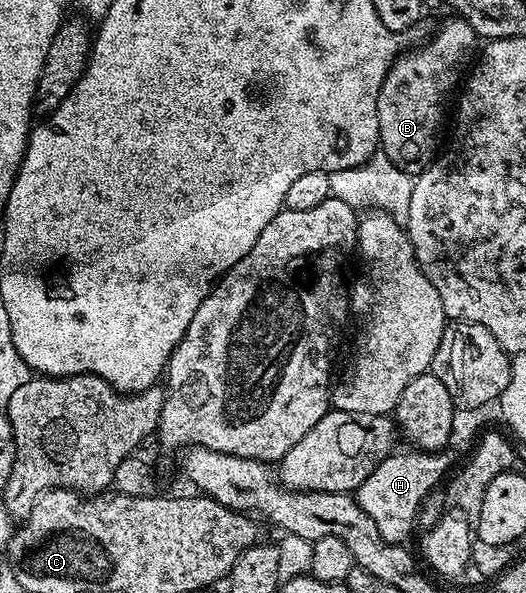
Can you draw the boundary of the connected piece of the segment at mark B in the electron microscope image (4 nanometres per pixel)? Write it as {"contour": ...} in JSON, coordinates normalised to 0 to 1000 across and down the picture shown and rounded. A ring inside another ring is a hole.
{"contour":[[[856,32],[863,34],[844,35],[833,56],[797,88],[759,93],[734,120],[722,145],[715,236],[724,261],[760,287],[781,293],[804,290],[835,255],[833,221],[848,196],[848,174],[856,160],[857,169],[865,160],[880,126],[878,106],[894,79],[905,73],[901,52],[888,34]]]}

